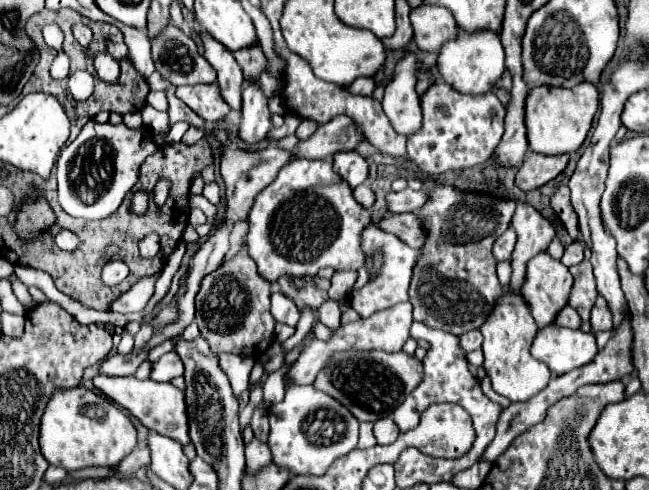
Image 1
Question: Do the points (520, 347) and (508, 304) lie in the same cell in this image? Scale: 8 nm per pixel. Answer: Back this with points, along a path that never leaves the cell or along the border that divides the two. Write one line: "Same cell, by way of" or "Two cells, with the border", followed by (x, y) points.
Same cell, by way of (511, 326)

